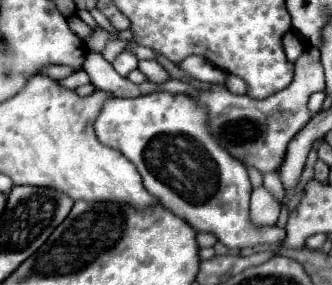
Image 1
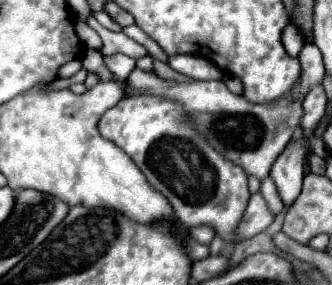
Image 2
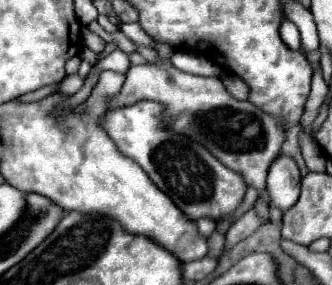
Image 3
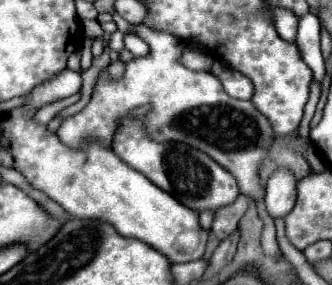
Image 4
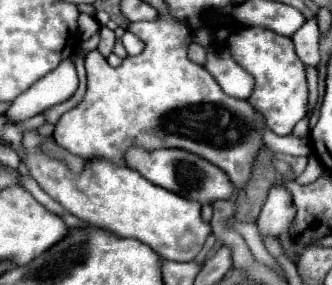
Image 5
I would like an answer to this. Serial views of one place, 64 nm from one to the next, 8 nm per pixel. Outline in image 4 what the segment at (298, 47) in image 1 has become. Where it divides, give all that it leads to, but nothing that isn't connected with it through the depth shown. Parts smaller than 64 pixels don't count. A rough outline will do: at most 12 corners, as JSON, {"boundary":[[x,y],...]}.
{"boundary":[[272,8],[279,36],[295,42],[298,16],[284,8]]}

